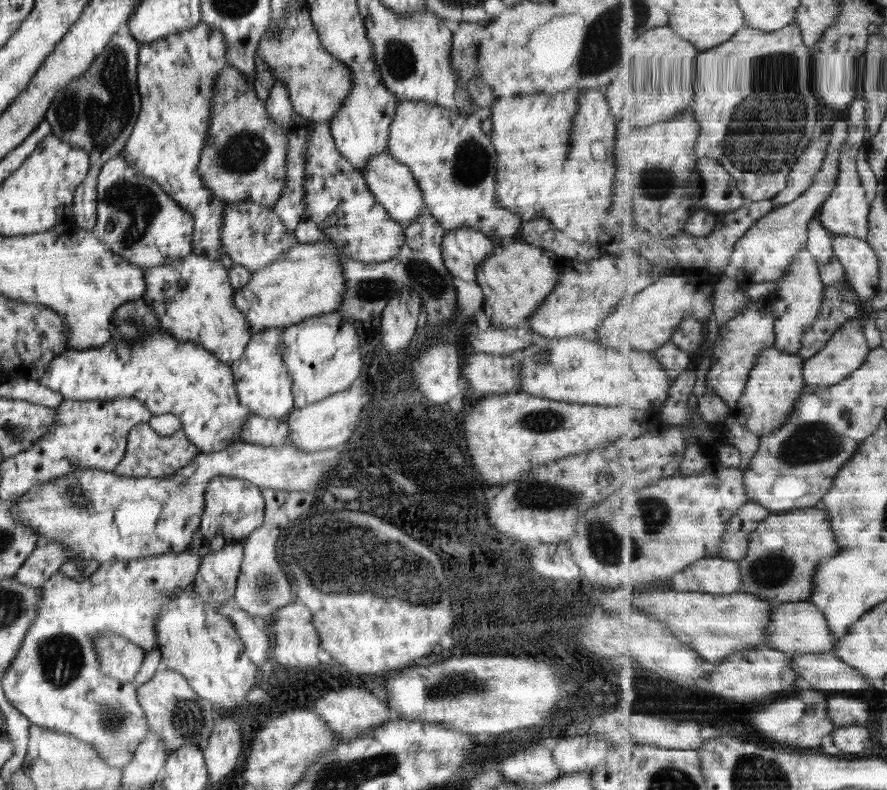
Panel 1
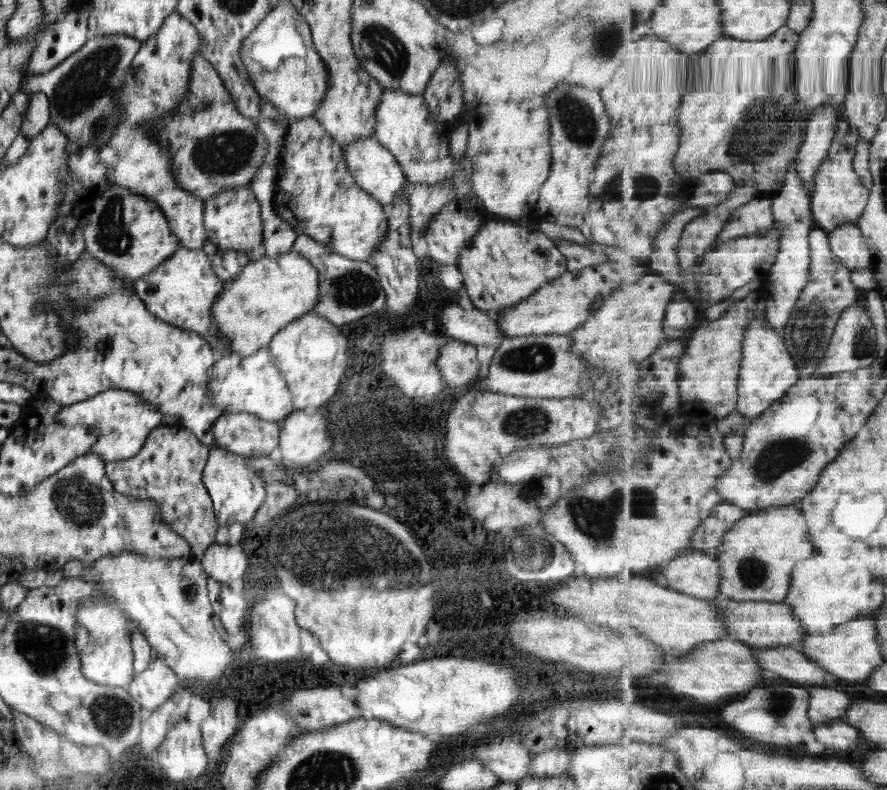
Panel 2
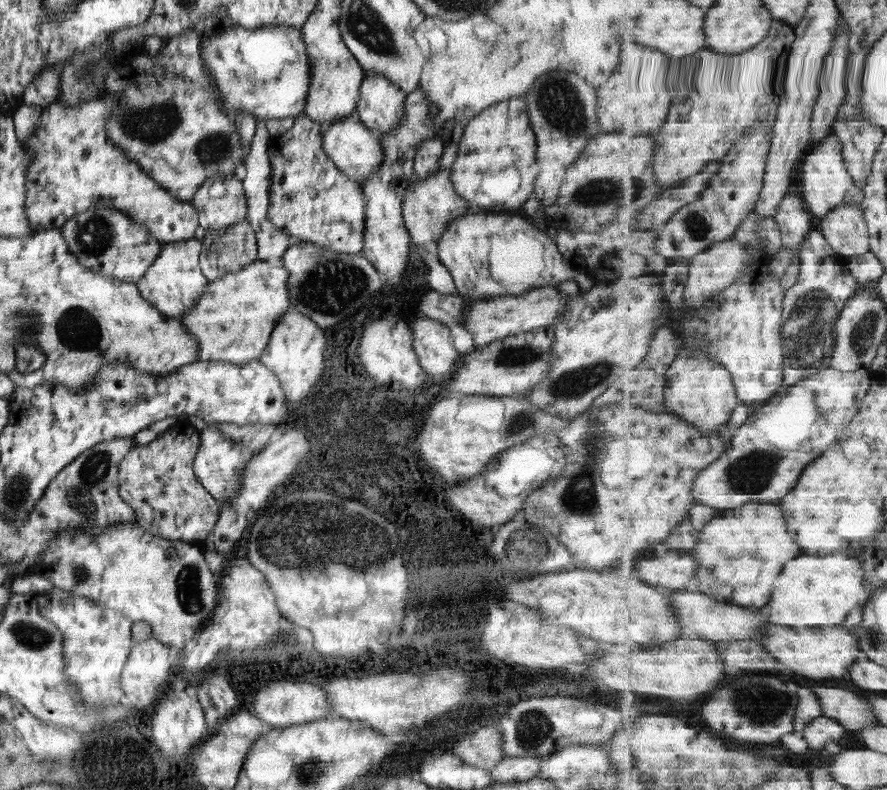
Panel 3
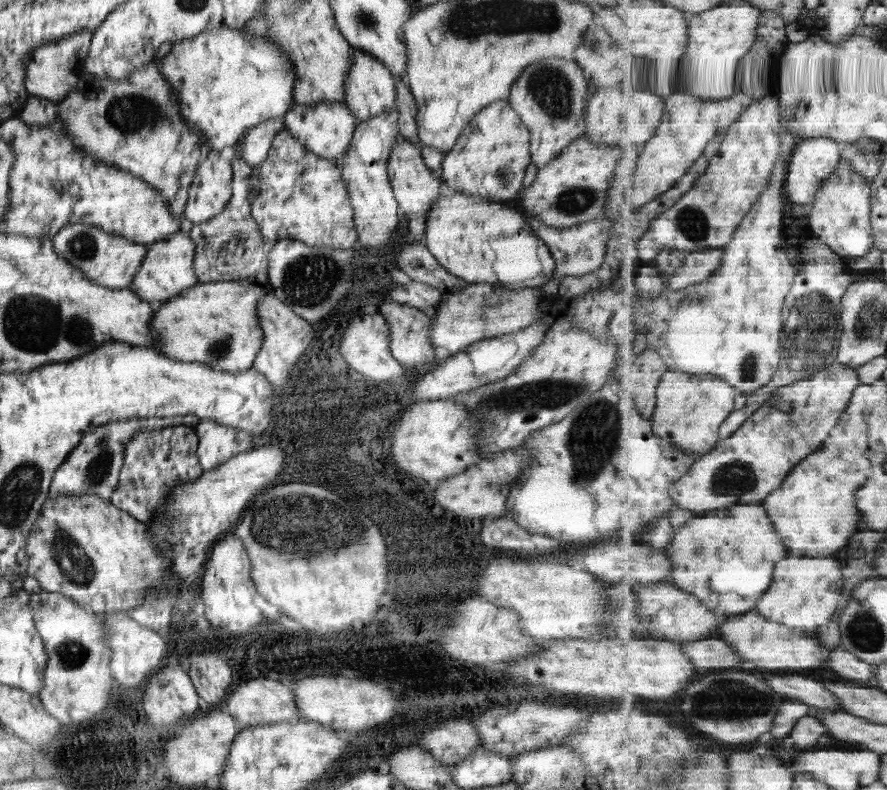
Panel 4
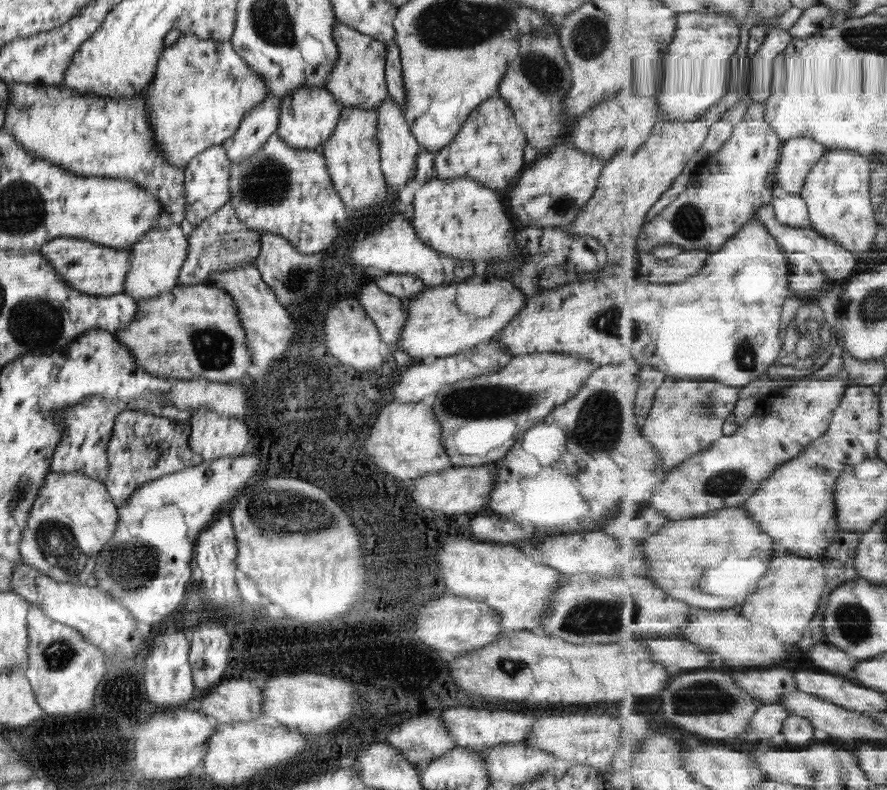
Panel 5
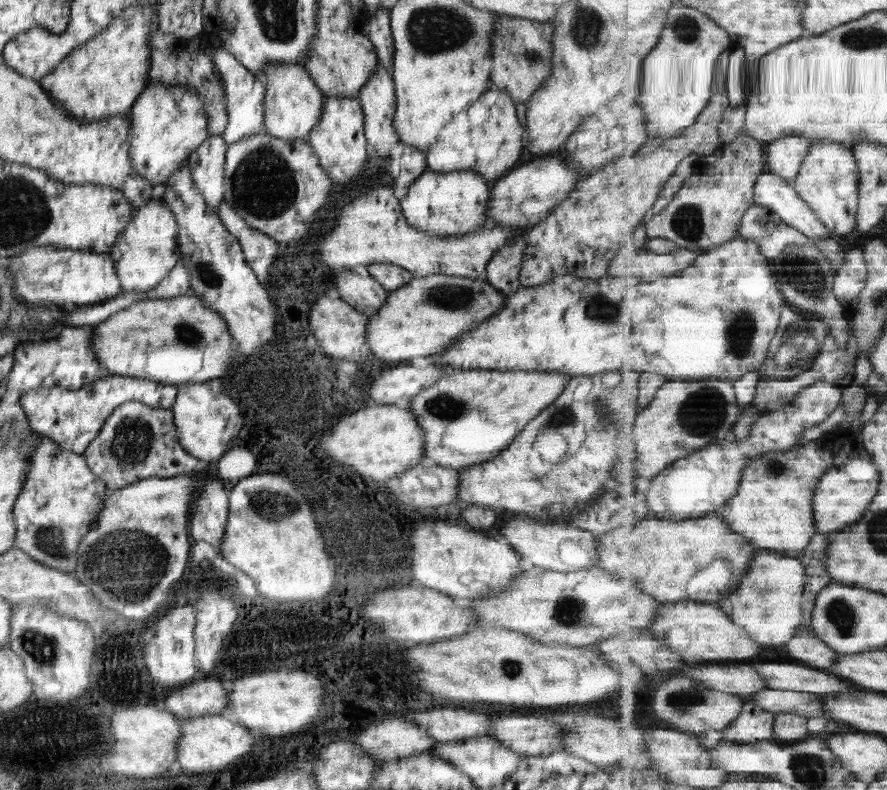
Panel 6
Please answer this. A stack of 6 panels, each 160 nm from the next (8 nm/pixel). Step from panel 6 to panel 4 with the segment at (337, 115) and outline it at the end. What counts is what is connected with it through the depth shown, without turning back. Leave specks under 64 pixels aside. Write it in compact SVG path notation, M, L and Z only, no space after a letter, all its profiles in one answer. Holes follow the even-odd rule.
M397 110L390 113L382 113L367 121L357 122L349 149L343 153L343 157L337 160L339 174L345 190L349 195L352 208L352 219L359 236L359 242L365 248L371 248L373 252L382 253L385 246L389 244L393 230L397 226L397 214L399 213L394 194L392 193L387 178L387 161L389 151L395 143L395 122L397 121Z

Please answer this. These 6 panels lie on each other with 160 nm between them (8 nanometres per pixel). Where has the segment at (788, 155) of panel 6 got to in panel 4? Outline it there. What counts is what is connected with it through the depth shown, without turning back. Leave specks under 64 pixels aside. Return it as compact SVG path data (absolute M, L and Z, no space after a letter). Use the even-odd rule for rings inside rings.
M806 138L795 149L794 156L790 158L790 166L787 167L789 175L785 180L785 189L790 202L799 204L813 204L818 192L824 188L825 181L837 173L837 167L842 164L842 144L835 138Z

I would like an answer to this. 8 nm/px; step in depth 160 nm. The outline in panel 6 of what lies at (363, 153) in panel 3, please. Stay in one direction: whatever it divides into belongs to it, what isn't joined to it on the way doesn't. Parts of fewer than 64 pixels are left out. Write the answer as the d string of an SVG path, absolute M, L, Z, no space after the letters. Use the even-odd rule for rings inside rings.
M268 64L258 77L264 84L263 132L281 140L307 140L321 117L324 95L301 64Z

